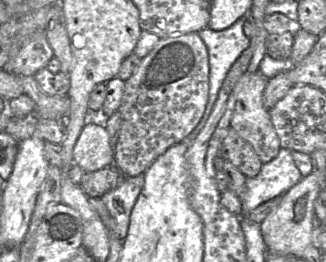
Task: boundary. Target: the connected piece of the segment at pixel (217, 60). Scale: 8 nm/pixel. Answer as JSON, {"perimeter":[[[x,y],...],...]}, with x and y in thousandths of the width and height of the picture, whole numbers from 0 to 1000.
{"perimeter":[[[752,65],[736,69],[702,107],[675,118],[635,103],[607,122],[638,187],[644,347],[641,385],[617,462],[561,538],[577,557],[617,504],[650,435],[706,260],[767,176],[767,145],[745,118],[748,80]]]}

